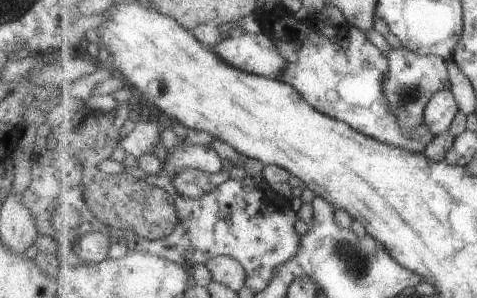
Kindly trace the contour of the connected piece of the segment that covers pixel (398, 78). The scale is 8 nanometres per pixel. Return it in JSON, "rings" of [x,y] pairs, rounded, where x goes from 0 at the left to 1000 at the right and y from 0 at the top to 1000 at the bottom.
{"rings":[[[847,151],[807,171],[807,185],[820,205],[816,258],[807,272],[805,322],[816,332],[824,379],[841,406],[841,419],[853,419],[855,440],[864,443],[870,416],[889,409],[893,369],[908,326],[950,292],[948,252],[939,221],[939,201],[925,188],[889,188]]]}

